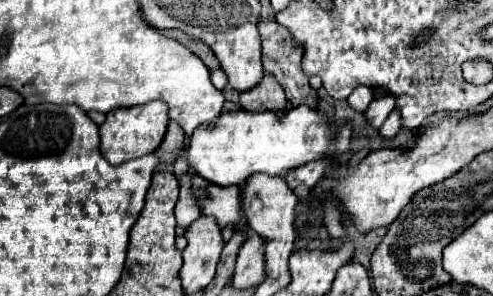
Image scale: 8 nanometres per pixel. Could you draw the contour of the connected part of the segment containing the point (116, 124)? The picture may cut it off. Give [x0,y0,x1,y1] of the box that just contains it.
[100,101,168,165]

